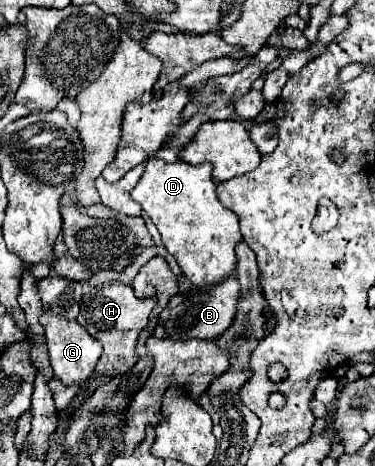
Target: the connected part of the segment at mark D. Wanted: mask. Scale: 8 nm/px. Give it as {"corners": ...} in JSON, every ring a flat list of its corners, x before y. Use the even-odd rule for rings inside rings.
{"corners":[[150,157,146,161,144,175,140,177,138,185,132,191,132,199,142,205,142,209,148,213,152,223,158,227,162,235,162,243,166,251,176,259,180,265,182,273,198,287,204,285,216,285,222,283,228,275,234,275,234,265,236,265,236,253,234,247,242,241,240,229,238,229,238,217,230,209,226,209,218,197,216,197,216,185,212,181,212,165,202,163,202,165,188,165,184,161,174,161,166,163,160,159]]}

